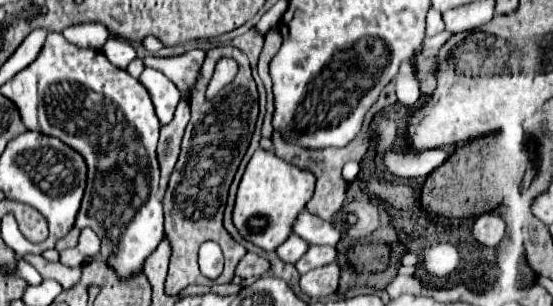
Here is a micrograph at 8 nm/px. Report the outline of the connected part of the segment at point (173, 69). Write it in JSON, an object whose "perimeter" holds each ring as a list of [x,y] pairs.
{"perimeter":[[[191,50],[191,52],[187,52],[183,56],[175,56],[175,58],[147,56],[143,62],[145,62],[145,66],[161,70],[183,92],[183,100],[187,100],[187,88],[191,88],[191,84],[195,82],[195,76],[199,74],[203,58],[205,58],[205,52]]]}

